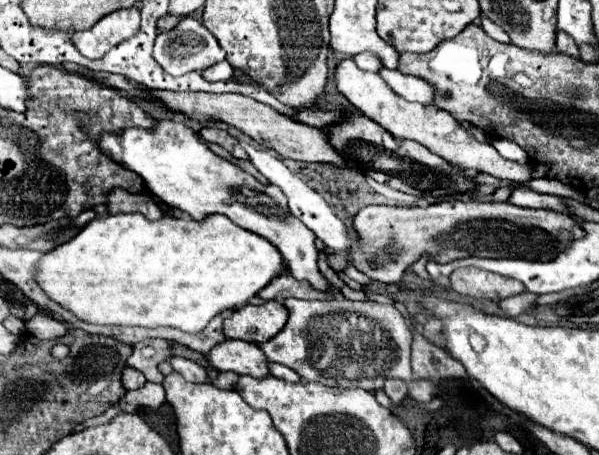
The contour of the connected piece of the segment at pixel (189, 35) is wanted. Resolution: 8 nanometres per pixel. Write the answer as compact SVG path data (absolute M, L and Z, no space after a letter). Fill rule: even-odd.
M194 17L180 19L180 23L172 31L160 33L154 43L154 59L170 75L184 75L188 71L202 71L218 61L224 61L224 57L226 57L226 53L218 45L216 37L202 25L202 21L198 21Z

